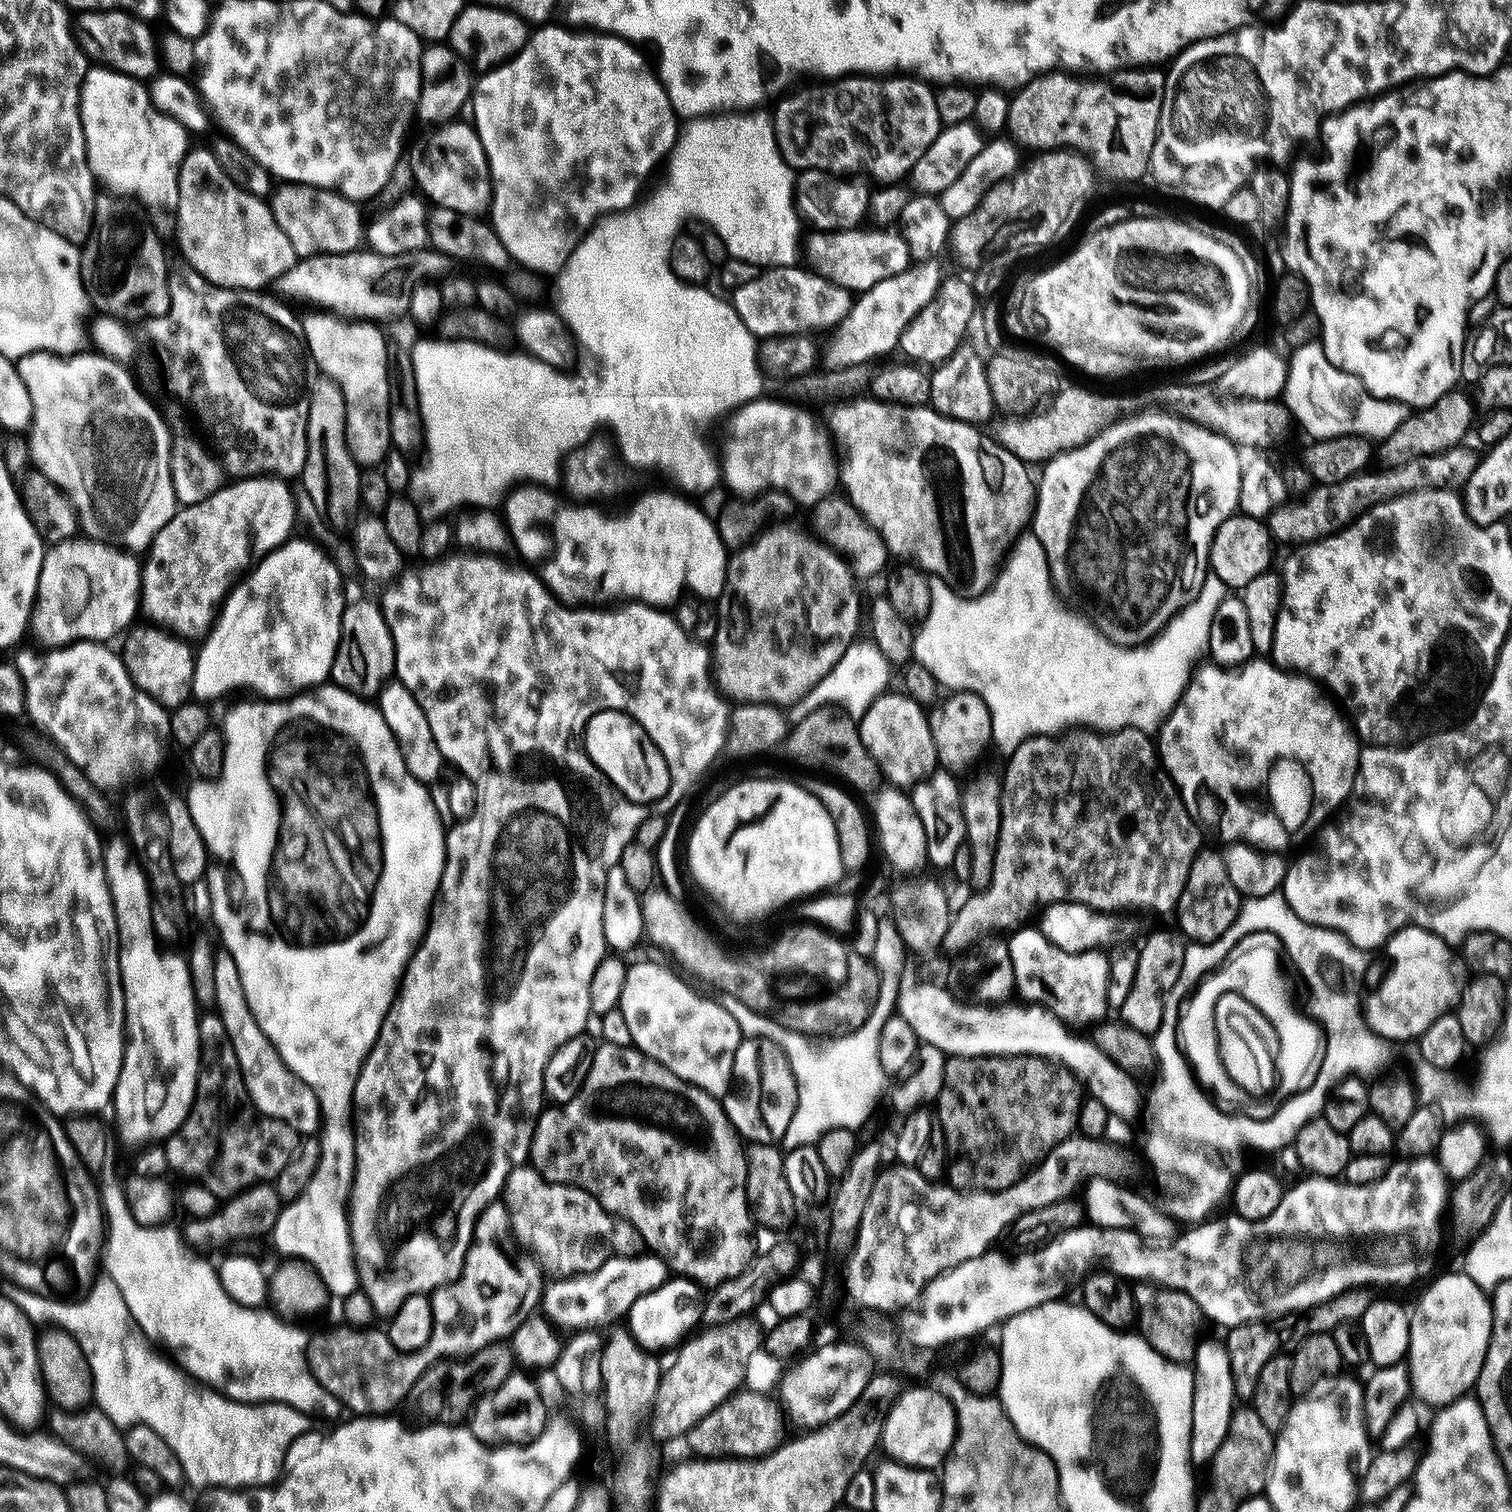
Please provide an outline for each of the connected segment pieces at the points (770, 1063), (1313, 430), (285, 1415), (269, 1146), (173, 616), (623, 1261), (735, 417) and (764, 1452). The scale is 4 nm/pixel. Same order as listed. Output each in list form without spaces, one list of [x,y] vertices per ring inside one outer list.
[[[759,1038],[741,1039],[734,1054],[732,1087],[723,1097],[724,1113],[745,1141],[754,1144],[776,1144],[783,1141],[786,1126],[798,1106],[798,1086],[786,1054],[774,1042]]]
[[[1319,339],[1301,348],[1293,347],[1287,357],[1287,365],[1288,376],[1285,378],[1282,403],[1295,421],[1297,418],[1309,432],[1309,437],[1366,436],[1374,442],[1383,442],[1410,415],[1408,405],[1370,394],[1370,390],[1366,390],[1354,374],[1346,374],[1346,370],[1334,366],[1334,362],[1326,358]]]
[[[107,1274],[101,1275],[92,1281],[90,1287],[83,1293],[85,1294],[81,1300],[72,1300],[76,1298],[57,1298],[56,1296],[43,1296],[37,1292],[31,1292],[25,1288],[9,1287],[6,1295],[10,1302],[14,1302],[14,1306],[18,1306],[18,1310],[22,1310],[22,1314],[26,1314],[26,1318],[32,1321],[36,1326],[55,1326],[64,1332],[68,1332],[78,1342],[78,1346],[82,1346],[82,1354],[86,1354],[86,1362],[90,1366],[90,1374],[92,1375],[92,1399],[95,1407],[102,1410],[102,1414],[106,1414],[106,1418],[110,1418],[110,1422],[114,1422],[114,1426],[118,1426],[121,1430],[127,1430],[133,1424],[145,1424],[150,1426],[150,1430],[154,1430],[154,1434],[158,1434],[158,1438],[162,1438],[162,1442],[166,1442],[166,1446],[170,1446],[170,1450],[174,1450],[174,1454],[178,1457],[178,1462],[182,1462],[182,1470],[184,1471],[184,1479],[190,1485],[200,1488],[199,1490],[211,1490],[213,1488],[231,1488],[233,1490],[252,1490],[257,1486],[267,1485],[269,1482],[275,1481],[281,1475],[282,1469],[285,1467],[288,1458],[288,1448],[301,1436],[305,1436],[310,1430],[310,1418],[304,1412],[294,1410],[285,1404],[243,1404],[237,1400],[229,1400],[228,1397],[220,1392],[215,1392],[213,1388],[209,1388],[188,1375],[187,1371],[181,1370],[167,1355],[159,1356],[153,1345],[150,1343],[144,1331],[134,1322],[134,1318],[130,1314],[130,1306],[126,1306],[126,1301],[122,1299],[122,1290],[118,1290],[118,1286],[114,1286],[114,1282]]]
[[[218,1014],[200,1016],[200,1073],[196,1087],[196,1101],[192,1104],[190,1114],[174,1135],[162,1144],[169,1169],[180,1176],[188,1176],[189,1181],[201,1184],[217,1198],[231,1198],[256,1184],[275,1181],[281,1170],[292,1161],[292,1155],[298,1147],[298,1133],[286,1122],[278,1122],[269,1116],[261,1116],[249,1103],[244,1091],[244,1079],[238,1066],[238,1058],[232,1049],[230,1034],[222,1026]]]
[[[261,474],[230,484],[202,502],[177,507],[174,518],[158,530],[146,550],[139,611],[145,612],[153,625],[163,626],[181,640],[203,640],[212,631],[217,611],[234,581],[243,577],[255,561],[284,545],[293,535],[292,527],[298,524],[296,496],[288,489],[287,479]]]
[[[655,1254],[611,1255],[606,1262],[602,1262],[602,1266],[598,1266],[598,1270],[578,1276],[556,1278],[553,1279],[553,1284],[552,1281],[545,1283],[542,1293],[542,1312],[557,1329],[565,1328],[568,1334],[584,1332],[588,1329],[600,1330],[615,1322],[623,1321],[628,1315],[630,1306],[634,1306],[634,1302],[638,1302],[638,1298],[642,1298],[642,1294],[650,1294],[650,1290],[658,1290],[658,1286],[662,1286],[669,1279],[669,1266],[661,1256]]]
[[[757,398],[743,404],[729,415],[718,454],[721,479],[733,495],[742,498],[751,498],[769,490],[781,491],[799,505],[815,506],[835,491],[834,486],[839,481],[831,439],[806,411],[764,399]]]
[[[737,1390],[723,1400],[706,1418],[699,1420],[686,1433],[686,1441],[700,1458],[735,1458],[737,1460],[758,1460],[768,1456],[785,1443],[785,1413],[775,1399],[767,1400],[763,1391]]]

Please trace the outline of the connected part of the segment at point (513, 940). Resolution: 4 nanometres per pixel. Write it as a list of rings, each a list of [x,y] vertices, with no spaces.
[[[460,554],[464,556],[445,555],[438,560],[429,560],[421,563],[421,568],[409,567],[400,573],[395,581],[387,585],[384,597],[378,600],[380,609],[384,611],[384,617],[388,620],[390,634],[394,638],[394,650],[396,651],[396,671],[395,679],[422,706],[422,714],[426,714],[426,722],[430,722],[430,730],[434,733],[434,742],[438,742],[438,750],[442,750],[445,761],[452,764],[459,772],[459,775],[466,777],[474,786],[476,791],[476,805],[474,810],[465,820],[456,820],[455,823],[447,829],[444,841],[446,842],[446,862],[442,870],[440,879],[440,891],[436,893],[436,901],[432,904],[432,911],[428,918],[428,926],[424,929],[424,935],[420,937],[420,943],[416,945],[416,951],[408,960],[408,967],[404,977],[400,980],[400,986],[395,1000],[392,1002],[392,1008],[386,1014],[382,1022],[382,1030],[370,1050],[370,1054],[364,1060],[364,1069],[358,1074],[358,1082],[354,1086],[354,1098],[352,1107],[354,1109],[354,1127],[356,1129],[356,1174],[352,1183],[352,1198],[348,1202],[348,1229],[352,1239],[352,1256],[356,1259],[356,1279],[358,1281],[359,1291],[370,1300],[370,1306],[373,1307],[377,1317],[391,1318],[406,1302],[406,1298],[411,1296],[428,1296],[436,1291],[437,1288],[452,1284],[462,1274],[468,1247],[472,1244],[472,1235],[476,1219],[486,1210],[488,1204],[497,1203],[498,1197],[504,1191],[504,1183],[512,1169],[523,1165],[529,1159],[532,1151],[532,1139],[536,1133],[536,1123],[540,1113],[546,1107],[546,1097],[544,1095],[544,1071],[546,1062],[559,1050],[570,1038],[581,1035],[585,1031],[588,1020],[592,1016],[590,1010],[590,982],[594,978],[594,970],[598,970],[598,962],[602,962],[606,953],[609,951],[606,938],[602,934],[602,894],[606,890],[606,874],[610,874],[612,868],[617,867],[622,858],[622,850],[633,843],[636,838],[638,826],[647,816],[656,813],[671,813],[671,808],[679,802],[684,796],[684,791],[711,766],[716,760],[716,755],[725,749],[728,739],[728,718],[730,715],[730,704],[725,697],[721,696],[714,683],[714,665],[712,663],[711,651],[705,645],[693,640],[690,633],[682,630],[679,619],[672,616],[671,611],[654,604],[642,604],[639,602],[624,602],[621,608],[608,608],[600,606],[573,606],[565,604],[559,597],[555,596],[551,590],[544,584],[544,581],[536,575],[535,572],[527,567],[519,566],[515,568],[512,564],[507,564],[504,558],[496,554]]]

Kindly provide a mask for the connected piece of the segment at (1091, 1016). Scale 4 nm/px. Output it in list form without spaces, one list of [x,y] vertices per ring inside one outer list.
[[[1020,926],[1007,937],[1009,961],[1013,964],[1015,991],[1021,1001],[1039,1004],[1069,1026],[1095,1026],[1109,1015],[1106,978],[1110,978],[1108,956],[1100,950],[1067,953],[1052,945],[1039,927]]]

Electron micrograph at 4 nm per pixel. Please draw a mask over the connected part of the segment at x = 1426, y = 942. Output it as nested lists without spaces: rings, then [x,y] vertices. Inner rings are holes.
[[[1403,928],[1389,938],[1388,973],[1362,1000],[1362,1015],[1369,1029],[1384,1039],[1415,1041],[1442,1014],[1460,1003],[1470,979],[1469,969],[1453,945],[1421,928]]]

